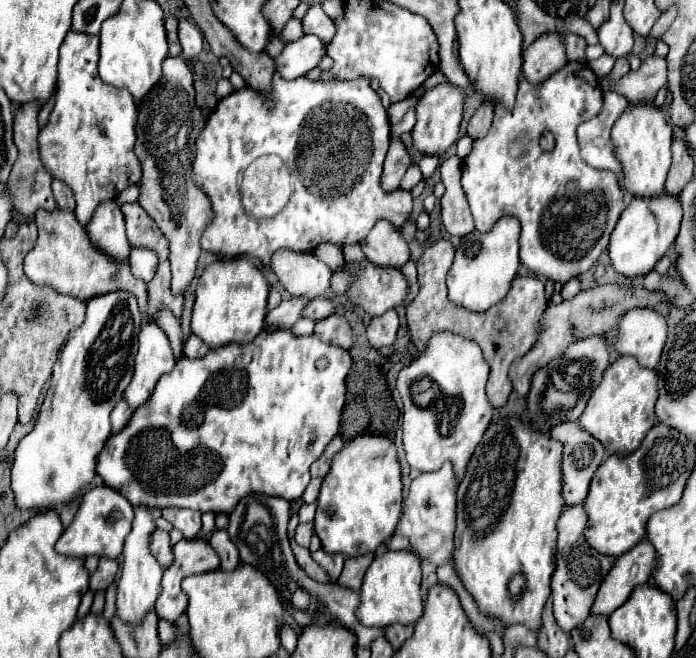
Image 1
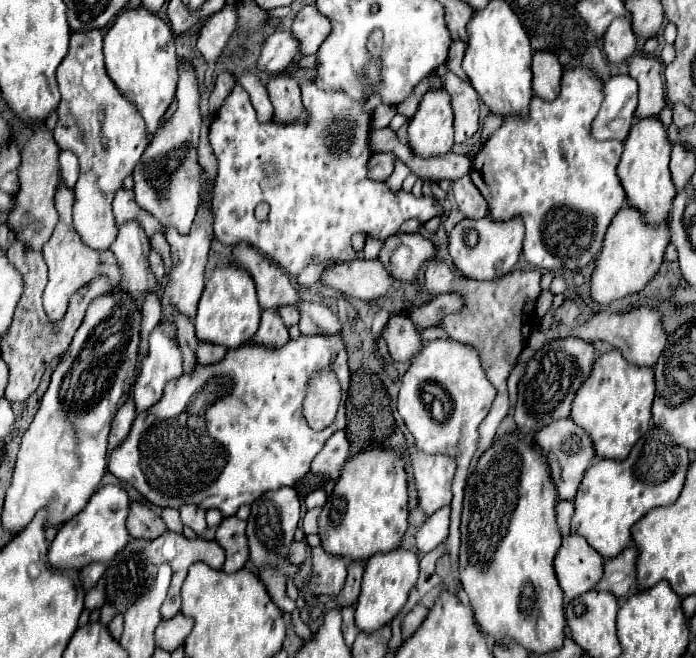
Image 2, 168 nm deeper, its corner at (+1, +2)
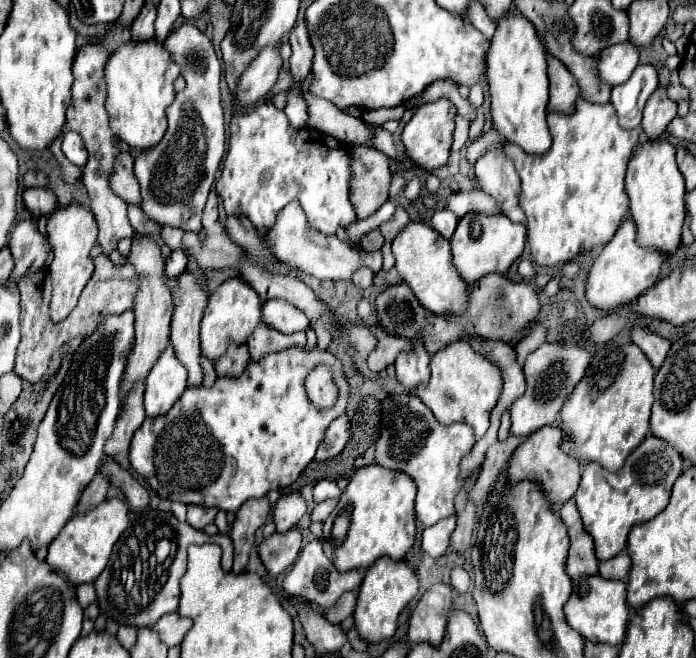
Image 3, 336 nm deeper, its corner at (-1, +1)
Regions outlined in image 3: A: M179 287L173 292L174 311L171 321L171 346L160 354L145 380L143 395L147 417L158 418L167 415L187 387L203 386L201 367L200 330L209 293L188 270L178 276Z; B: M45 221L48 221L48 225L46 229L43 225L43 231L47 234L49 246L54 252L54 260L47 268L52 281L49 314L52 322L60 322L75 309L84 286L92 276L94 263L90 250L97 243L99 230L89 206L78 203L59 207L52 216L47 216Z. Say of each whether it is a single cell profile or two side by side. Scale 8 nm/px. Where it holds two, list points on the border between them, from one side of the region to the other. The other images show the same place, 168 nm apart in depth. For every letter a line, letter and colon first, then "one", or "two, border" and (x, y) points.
A: two, border (171, 345), (175, 356), (186, 370), (186, 383), (188, 385)
B: one

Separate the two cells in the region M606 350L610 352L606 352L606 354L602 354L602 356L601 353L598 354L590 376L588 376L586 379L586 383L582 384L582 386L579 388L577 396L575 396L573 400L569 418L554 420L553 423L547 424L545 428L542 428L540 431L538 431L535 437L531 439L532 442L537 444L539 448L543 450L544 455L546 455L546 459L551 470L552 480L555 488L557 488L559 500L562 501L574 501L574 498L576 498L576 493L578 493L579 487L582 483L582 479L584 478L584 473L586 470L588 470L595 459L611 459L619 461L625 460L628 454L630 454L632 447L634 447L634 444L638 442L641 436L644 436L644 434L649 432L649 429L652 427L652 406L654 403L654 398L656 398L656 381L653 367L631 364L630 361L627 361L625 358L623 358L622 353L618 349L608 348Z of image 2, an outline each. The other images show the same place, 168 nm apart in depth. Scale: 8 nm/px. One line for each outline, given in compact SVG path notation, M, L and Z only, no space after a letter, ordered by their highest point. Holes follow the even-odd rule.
M618 349L606 350L610 352L598 354L590 376L579 388L569 417L592 438L597 459L622 461L652 427L656 381L653 367L631 364Z
M569 417L554 420L553 423L547 424L546 427L538 431L531 440L537 444L539 448L543 450L544 455L546 455L551 470L551 477L558 491L559 500L574 501L582 479L584 478L584 473L588 470L593 461L597 459L592 438Z

